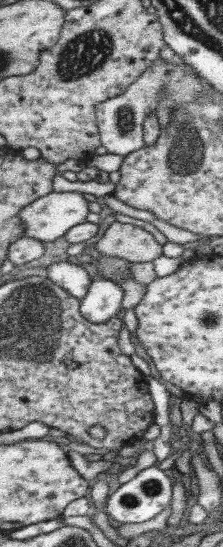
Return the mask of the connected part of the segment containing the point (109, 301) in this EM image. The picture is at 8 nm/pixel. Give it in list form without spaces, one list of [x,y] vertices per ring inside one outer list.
[[[92,279],[87,295],[82,299],[82,314],[92,324],[106,324],[122,312],[123,287],[116,281]]]

